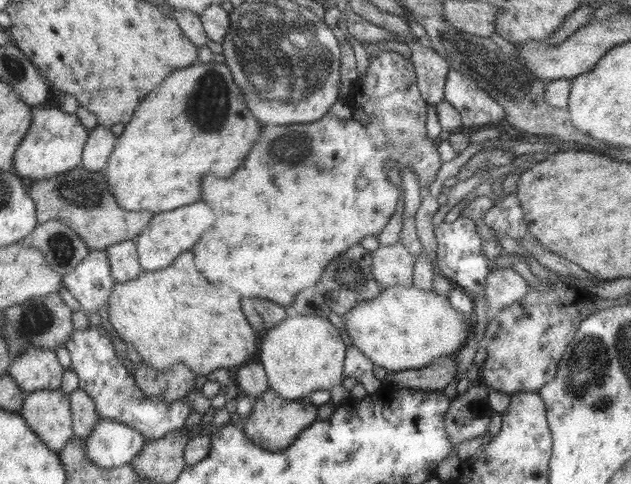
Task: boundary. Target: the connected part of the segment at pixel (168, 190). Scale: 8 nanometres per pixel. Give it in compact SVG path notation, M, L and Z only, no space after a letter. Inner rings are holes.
M197 61L174 72L165 78L158 90L145 94L121 136L117 137L107 168L101 172L111 187L111 195L118 200L119 207L125 210L147 211L156 215L195 204L201 198L199 188L201 176L205 176L205 168L215 172L217 178L227 178L243 164L251 146L257 142L259 126L262 124L247 108L242 90L224 62Z

